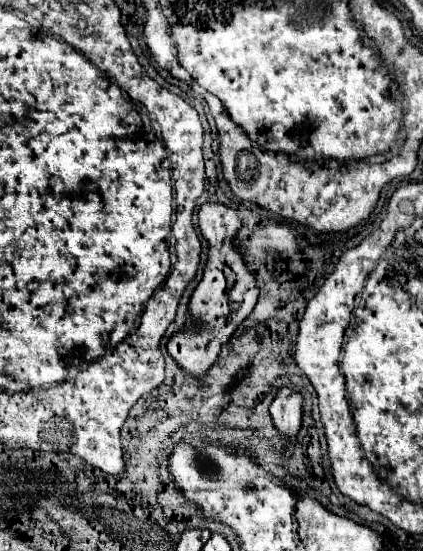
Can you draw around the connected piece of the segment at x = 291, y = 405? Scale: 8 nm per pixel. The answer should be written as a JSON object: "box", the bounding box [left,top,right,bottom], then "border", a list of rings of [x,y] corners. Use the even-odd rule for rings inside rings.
{"box":[270,388,302,440],"border":[[[282,388],[270,406],[270,416],[274,428],[288,440],[294,440],[300,432],[302,422],[302,396],[298,392]]]}

